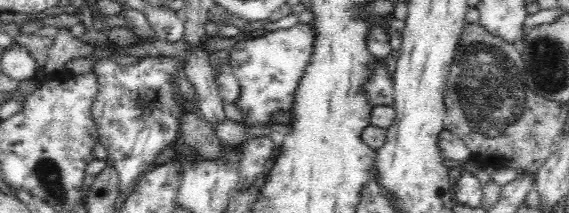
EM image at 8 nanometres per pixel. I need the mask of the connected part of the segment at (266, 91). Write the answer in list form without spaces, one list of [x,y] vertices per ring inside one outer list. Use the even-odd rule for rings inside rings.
[[[299,22],[288,30],[276,30],[253,39],[241,40],[228,52],[240,87],[239,95],[233,102],[241,114],[236,124],[248,129],[269,127],[274,124],[276,114],[292,109],[296,88],[306,67],[312,62],[314,30],[308,23]]]

